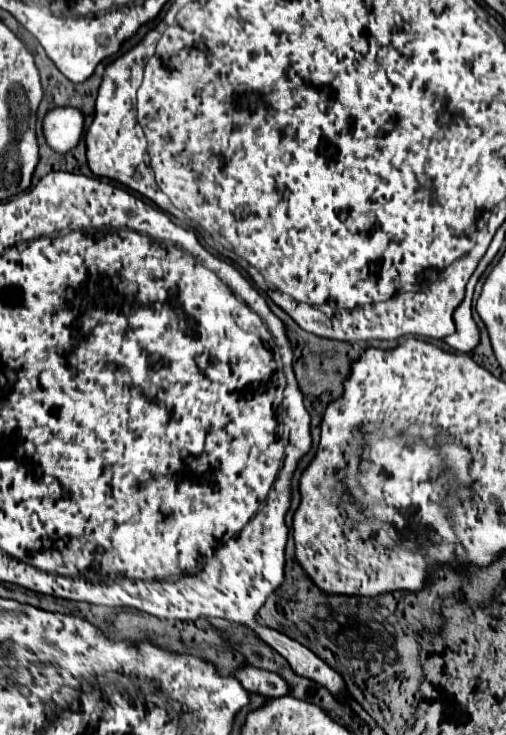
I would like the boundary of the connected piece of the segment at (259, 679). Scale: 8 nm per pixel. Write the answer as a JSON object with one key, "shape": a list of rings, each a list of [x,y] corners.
{"shape":[[[241,667],[235,677],[239,677],[241,685],[251,691],[251,693],[261,693],[265,697],[283,697],[289,695],[289,685],[283,677],[279,677],[273,671],[265,671],[265,669],[257,669],[257,667]]]}

